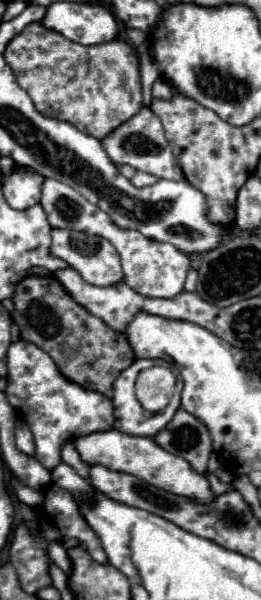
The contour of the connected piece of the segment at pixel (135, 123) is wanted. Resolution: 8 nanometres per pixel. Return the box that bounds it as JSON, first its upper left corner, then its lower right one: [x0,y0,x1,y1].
[101,108,185,180]

